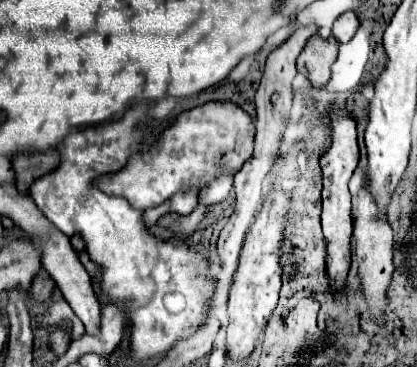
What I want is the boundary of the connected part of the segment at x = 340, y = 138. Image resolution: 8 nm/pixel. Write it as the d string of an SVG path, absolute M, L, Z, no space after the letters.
M331 112L331 128L333 128L333 142L327 152L321 156L323 168L323 214L321 214L321 228L327 244L327 260L325 260L325 274L331 278L331 290L339 290L347 280L347 272L351 266L351 192L347 182L357 168L359 162L359 148L357 148L357 130L355 120L347 112Z

